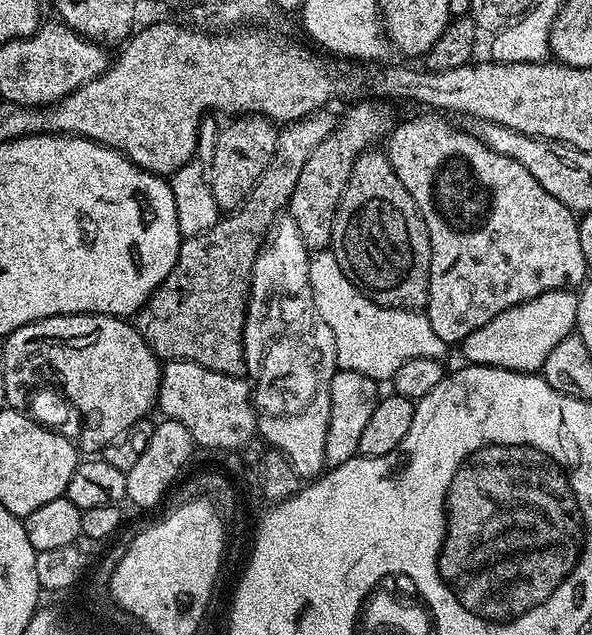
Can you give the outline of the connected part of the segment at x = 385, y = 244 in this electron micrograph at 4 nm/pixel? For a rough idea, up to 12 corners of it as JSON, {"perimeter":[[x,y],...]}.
{"perimeter":[[385,151],[356,158],[332,251],[385,308],[430,297],[430,235]]}

